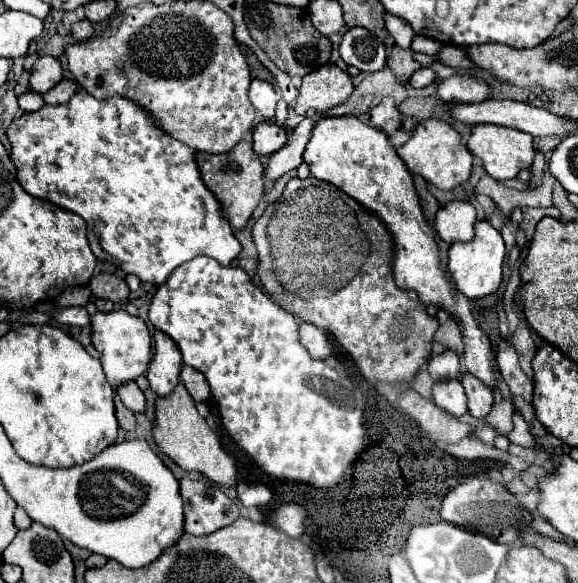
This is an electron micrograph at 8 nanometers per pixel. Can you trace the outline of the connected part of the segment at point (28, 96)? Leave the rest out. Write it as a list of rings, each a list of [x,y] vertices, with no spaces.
[[[25,91],[23,95],[19,95],[19,107],[23,111],[27,111],[27,113],[39,111],[43,105],[45,105],[43,97],[39,93],[35,93],[35,91]]]

